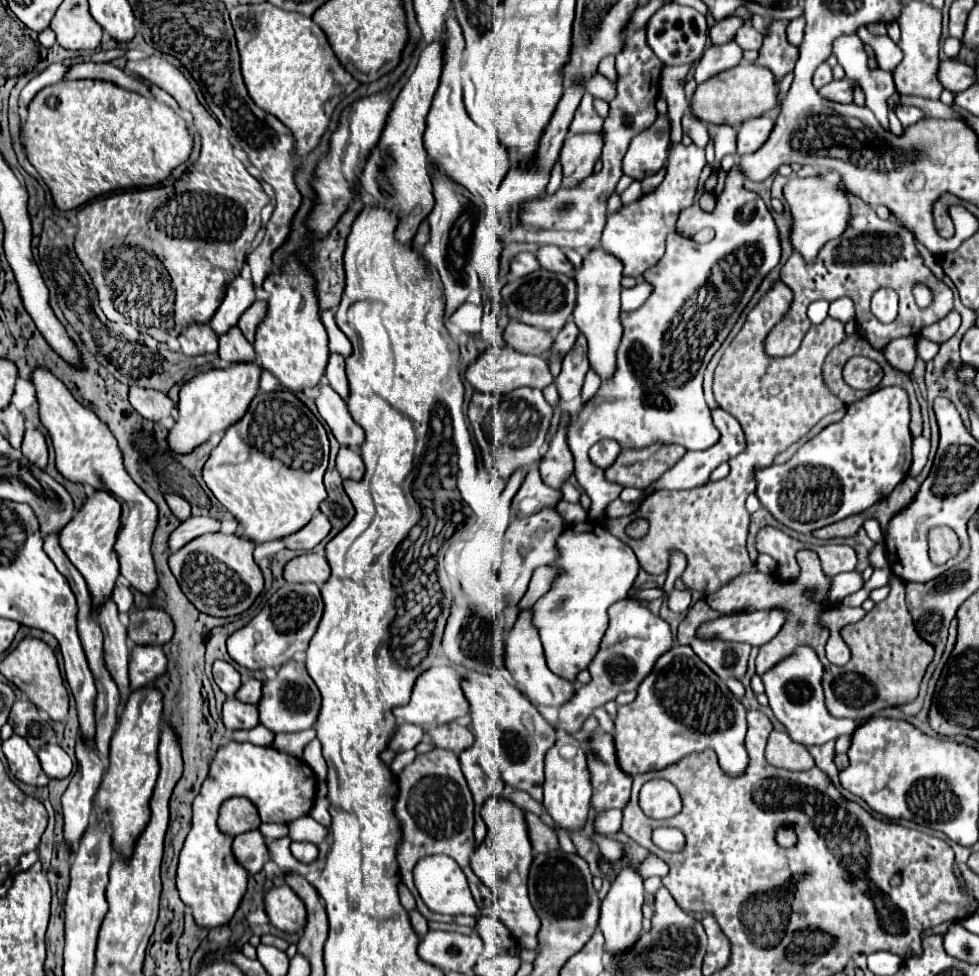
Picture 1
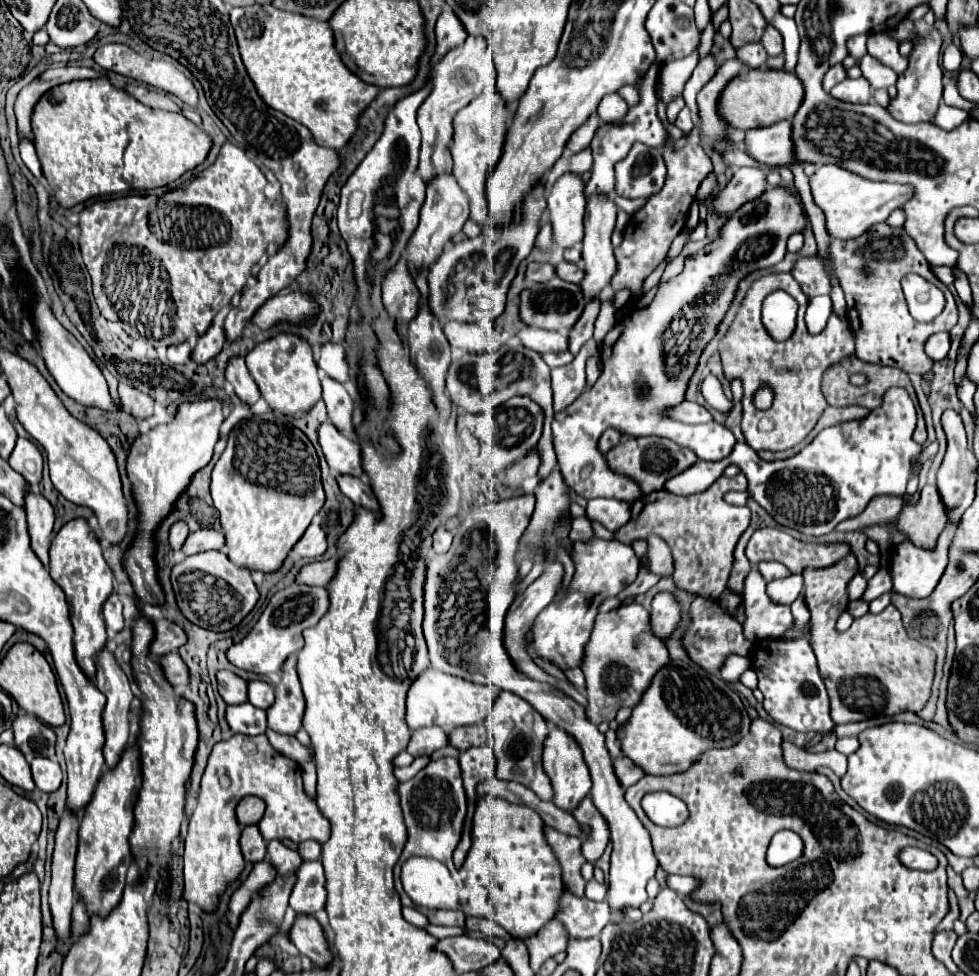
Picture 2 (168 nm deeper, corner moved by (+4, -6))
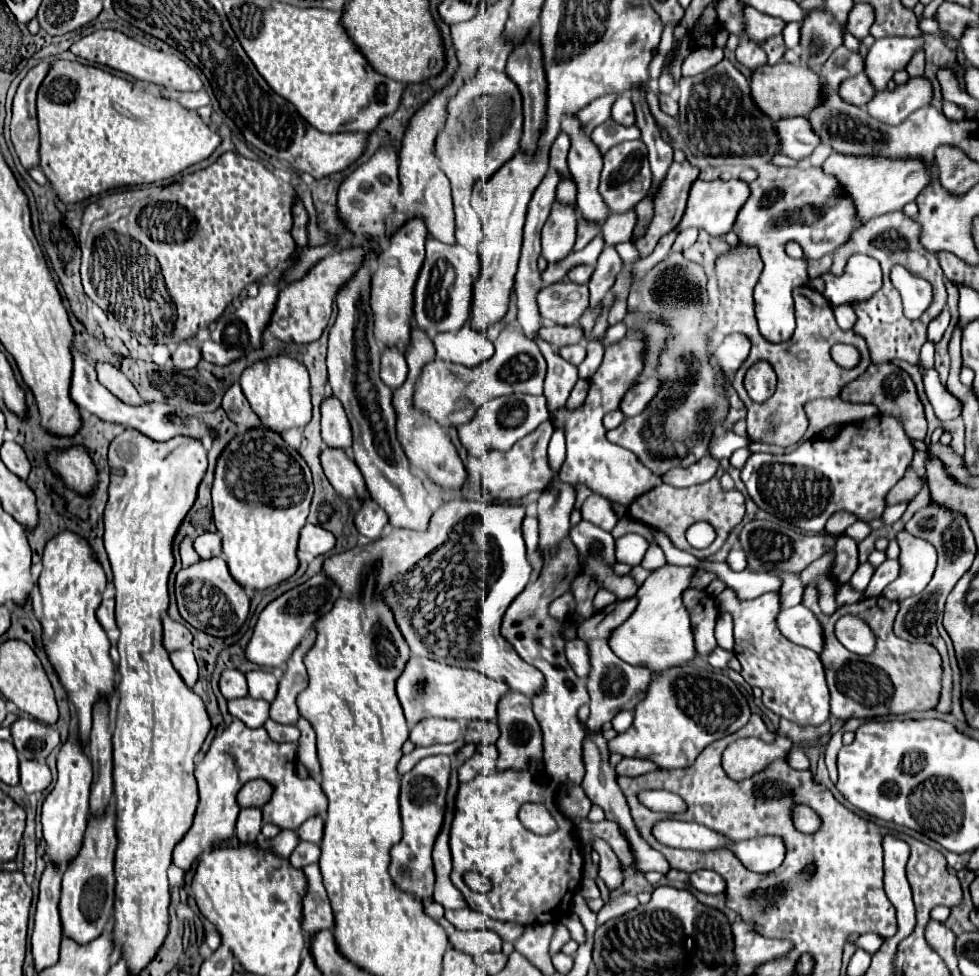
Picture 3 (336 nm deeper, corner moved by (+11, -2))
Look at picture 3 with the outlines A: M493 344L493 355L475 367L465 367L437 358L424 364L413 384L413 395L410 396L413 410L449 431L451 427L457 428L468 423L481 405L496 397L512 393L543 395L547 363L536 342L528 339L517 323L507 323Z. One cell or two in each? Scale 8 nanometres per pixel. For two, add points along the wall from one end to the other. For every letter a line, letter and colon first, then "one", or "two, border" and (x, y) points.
A: one

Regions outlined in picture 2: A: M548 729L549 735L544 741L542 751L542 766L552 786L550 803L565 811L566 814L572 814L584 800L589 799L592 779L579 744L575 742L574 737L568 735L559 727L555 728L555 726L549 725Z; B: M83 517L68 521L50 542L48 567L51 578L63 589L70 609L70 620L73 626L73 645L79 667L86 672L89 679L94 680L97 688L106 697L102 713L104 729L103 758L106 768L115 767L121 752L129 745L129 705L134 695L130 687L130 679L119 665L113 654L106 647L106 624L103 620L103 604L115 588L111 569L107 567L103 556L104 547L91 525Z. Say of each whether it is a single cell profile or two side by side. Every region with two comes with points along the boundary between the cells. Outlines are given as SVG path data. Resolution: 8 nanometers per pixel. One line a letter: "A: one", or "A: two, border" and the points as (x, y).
A: one
B: two, border (105, 647), (95, 656), (94, 679)

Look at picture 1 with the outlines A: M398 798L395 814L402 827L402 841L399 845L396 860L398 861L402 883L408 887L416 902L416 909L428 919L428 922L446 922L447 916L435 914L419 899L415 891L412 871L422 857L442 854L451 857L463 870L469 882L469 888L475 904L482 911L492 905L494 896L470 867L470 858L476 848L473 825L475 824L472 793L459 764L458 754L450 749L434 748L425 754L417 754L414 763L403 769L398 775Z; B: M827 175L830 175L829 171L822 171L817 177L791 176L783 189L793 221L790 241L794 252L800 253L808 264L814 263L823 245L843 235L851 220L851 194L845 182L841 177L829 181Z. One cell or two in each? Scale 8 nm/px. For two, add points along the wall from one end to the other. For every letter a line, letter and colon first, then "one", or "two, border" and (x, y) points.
A: one
B: one

